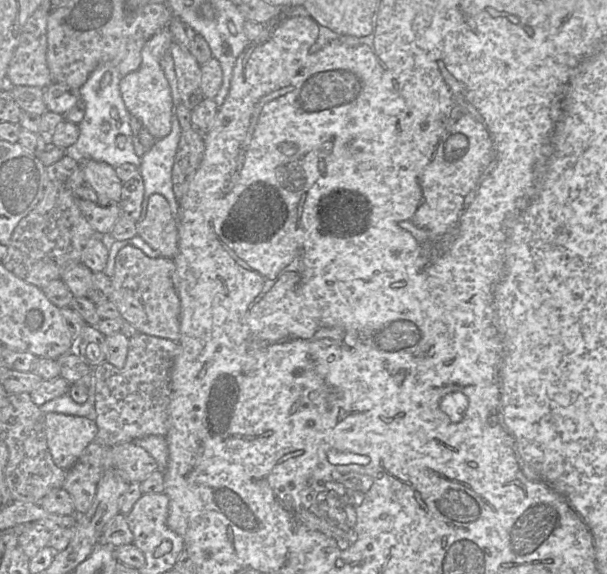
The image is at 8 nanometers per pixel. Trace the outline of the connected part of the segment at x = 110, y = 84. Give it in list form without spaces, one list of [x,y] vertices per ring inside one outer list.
[[[104,61],[90,73],[86,82],[79,88],[80,98],[86,105],[85,114],[78,123],[79,137],[70,149],[65,149],[67,153],[73,153],[79,160],[93,159],[114,168],[123,163],[139,167],[142,159],[134,150],[130,124],[132,116],[121,97],[119,88],[121,78],[114,68],[114,63]]]

